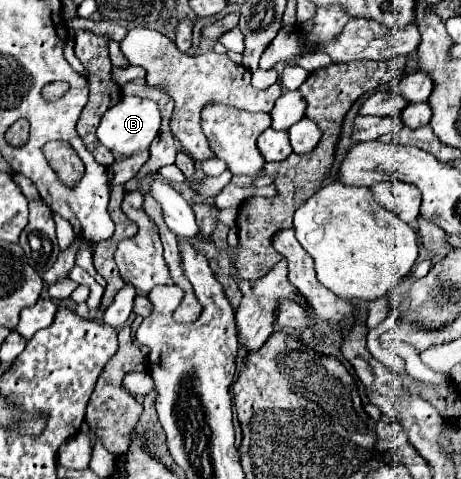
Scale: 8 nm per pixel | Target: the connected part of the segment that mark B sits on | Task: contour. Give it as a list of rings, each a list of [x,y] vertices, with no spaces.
[[[124,97],[116,107],[104,113],[102,123],[98,127],[98,139],[110,151],[116,151],[120,155],[132,155],[134,151],[148,149],[152,139],[158,135],[158,129],[160,129],[160,111],[156,103],[142,97]]]

